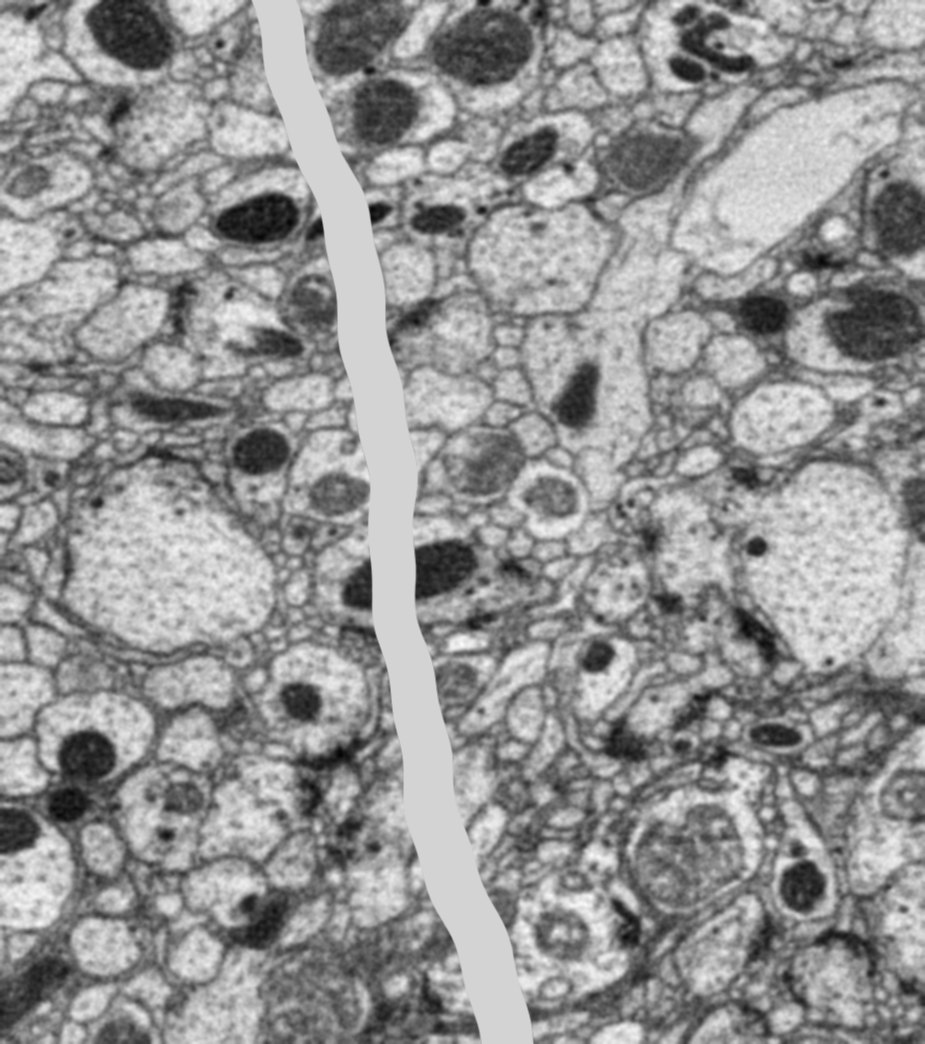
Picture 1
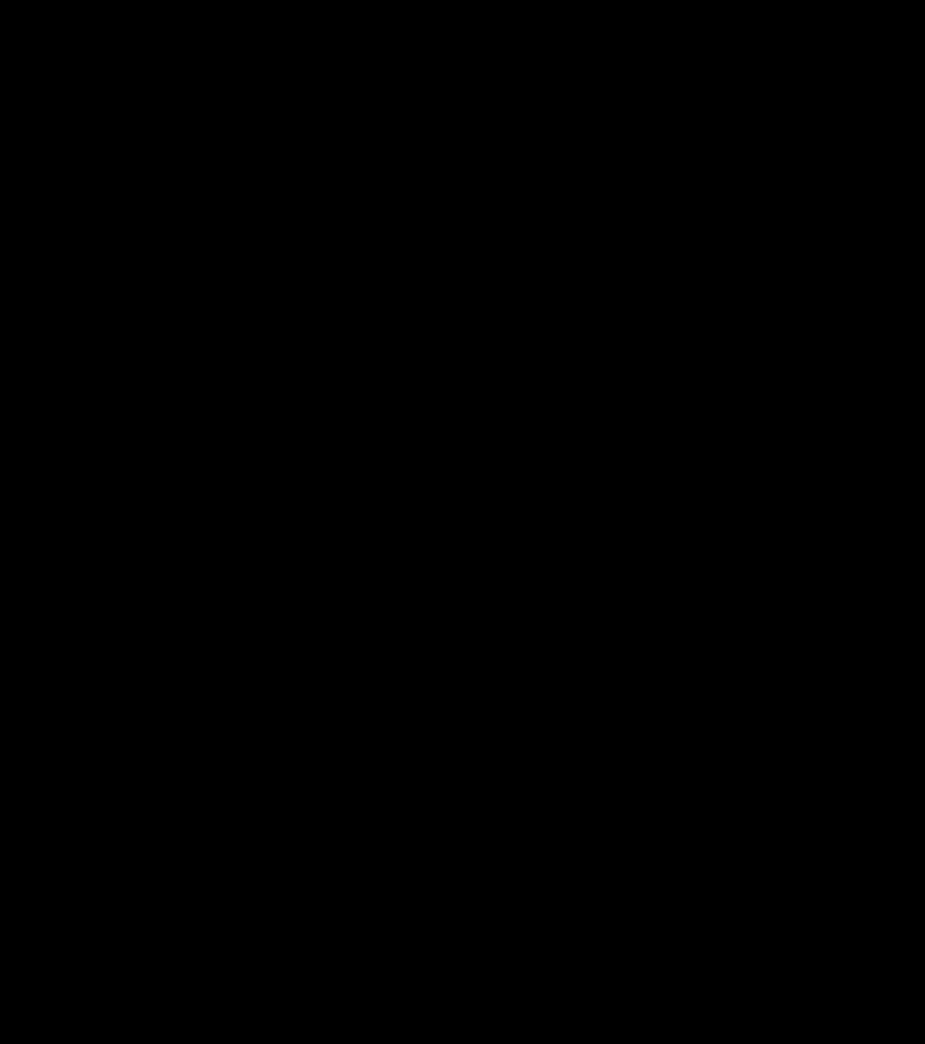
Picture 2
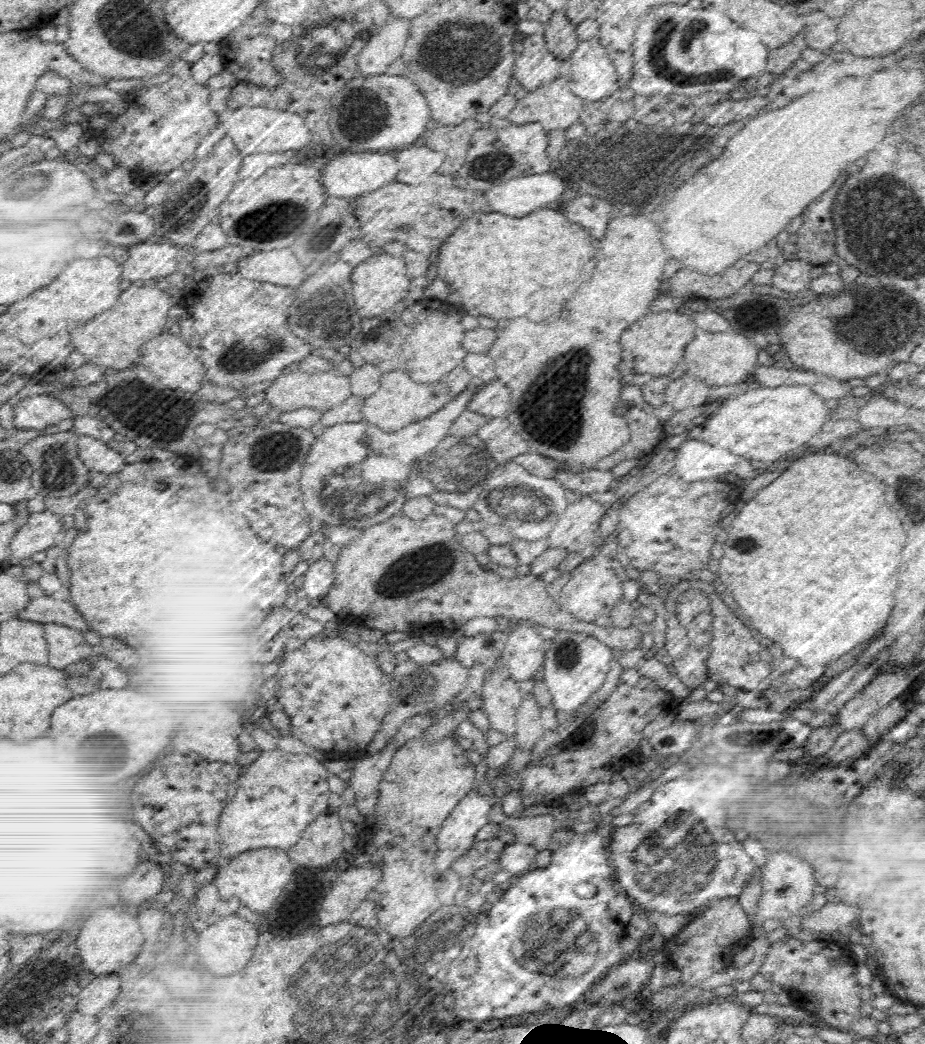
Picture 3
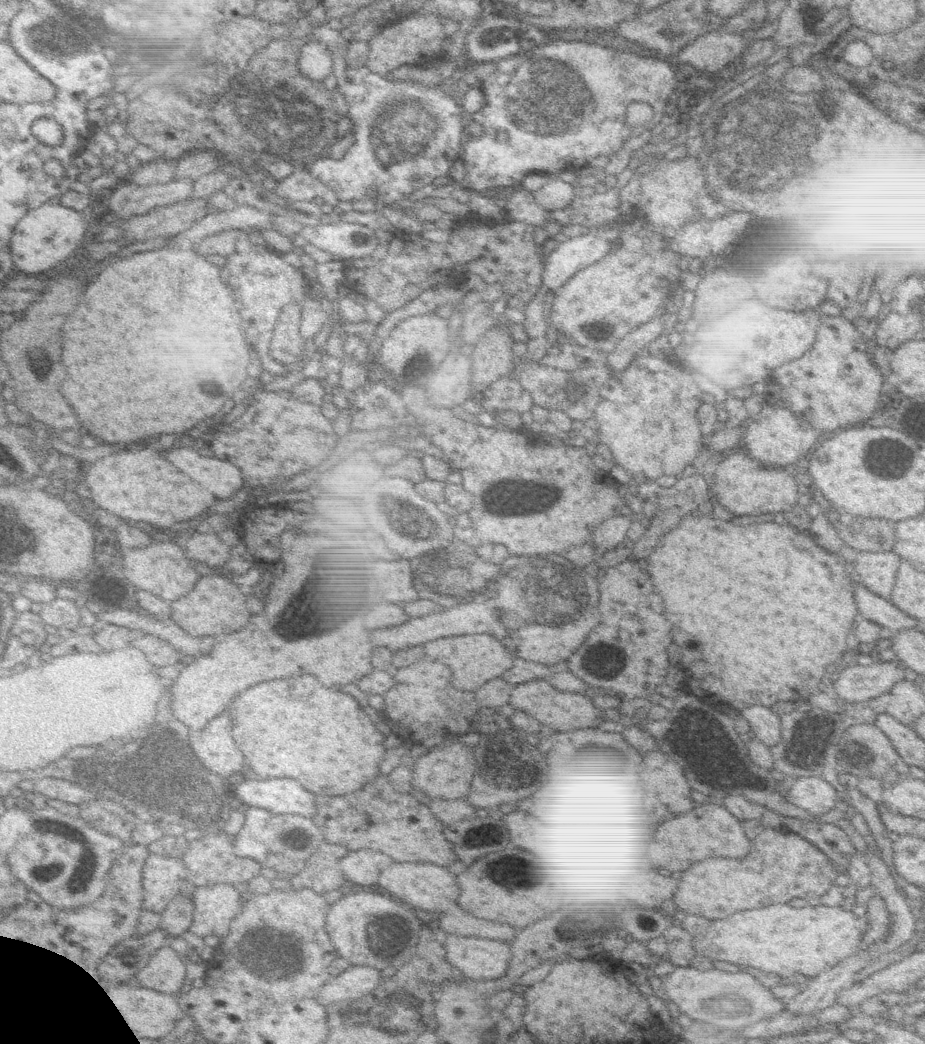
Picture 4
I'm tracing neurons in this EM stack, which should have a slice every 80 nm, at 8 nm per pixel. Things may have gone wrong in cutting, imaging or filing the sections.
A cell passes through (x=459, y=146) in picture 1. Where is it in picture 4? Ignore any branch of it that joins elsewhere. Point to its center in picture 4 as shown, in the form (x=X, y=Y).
(x=363, y=866)

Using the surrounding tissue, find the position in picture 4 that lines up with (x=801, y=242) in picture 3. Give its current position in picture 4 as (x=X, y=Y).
(x=39, y=639)

